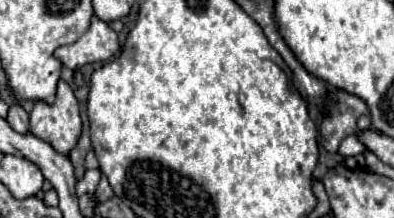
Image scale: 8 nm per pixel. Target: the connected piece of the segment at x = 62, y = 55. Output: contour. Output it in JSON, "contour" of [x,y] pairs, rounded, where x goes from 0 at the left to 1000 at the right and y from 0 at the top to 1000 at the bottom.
{"contour":[[[239,78],[234,124],[223,151],[213,151],[193,197],[147,216],[137,234],[137,261],[157,280],[157,298],[193,317],[218,289],[269,280],[299,243],[299,161],[284,142],[274,106]]]}

